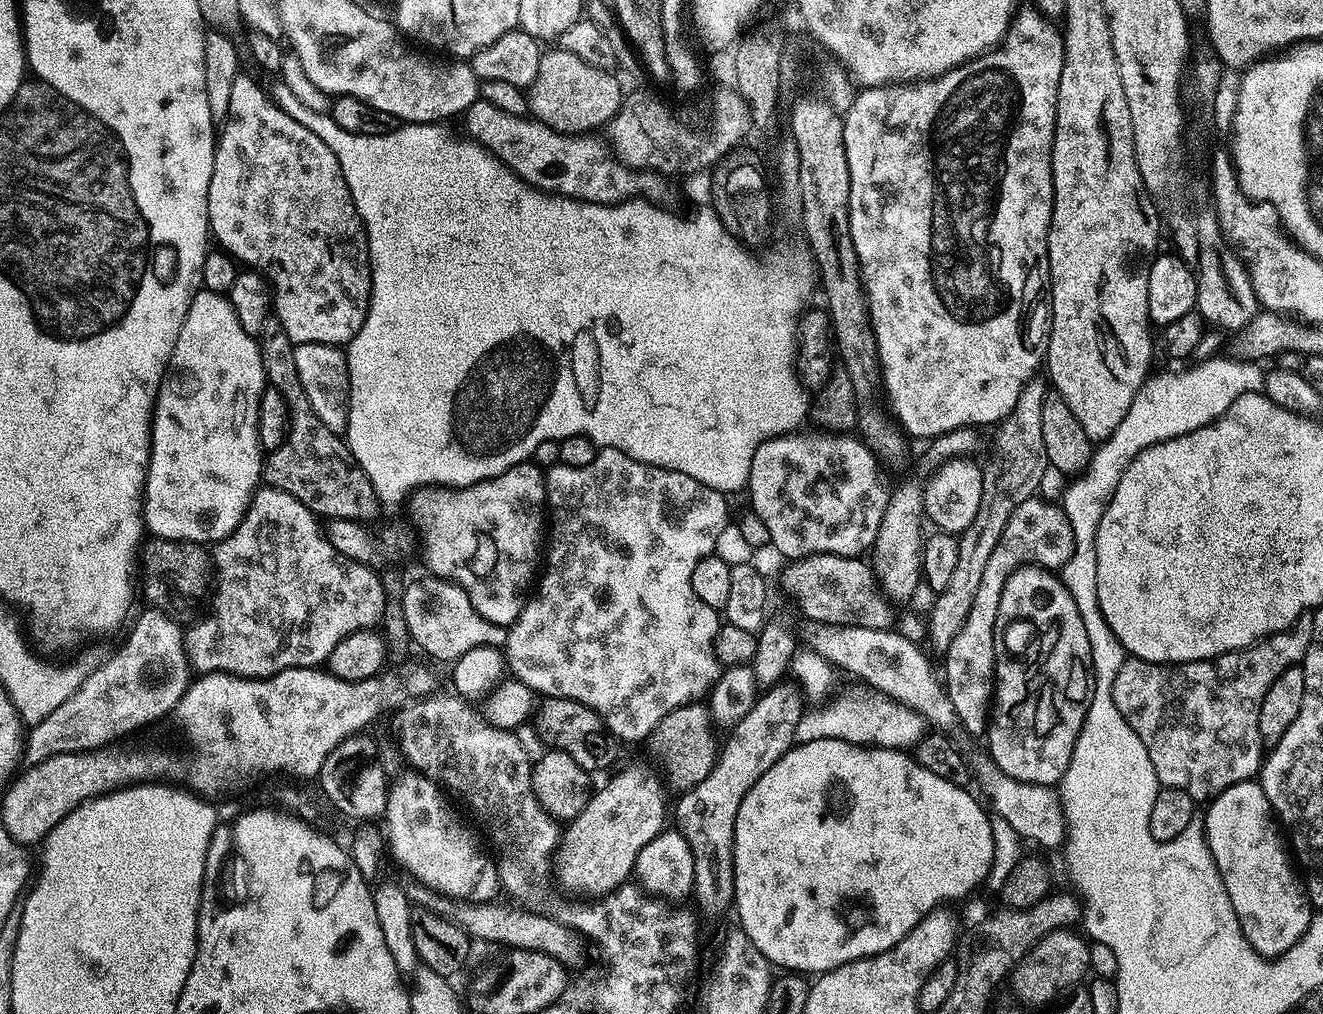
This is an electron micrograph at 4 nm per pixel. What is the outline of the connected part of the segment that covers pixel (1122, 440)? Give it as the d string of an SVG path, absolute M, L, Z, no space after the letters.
M1213 358L1193 363L1193 368L1185 372L1160 372L1149 375L1144 385L1134 394L1126 418L1118 422L1118 430L1110 434L1108 440L1095 445L1090 462L1083 472L1064 492L1062 507L1074 530L1074 554L1070 562L1063 567L1068 572L1098 572L1098 554L1096 553L1096 527L1102 522L1102 514L1126 474L1126 466L1138 458L1142 450L1160 440L1169 440L1187 432L1198 430L1202 426L1217 420L1242 394L1254 394L1264 390L1265 369L1251 360Z

